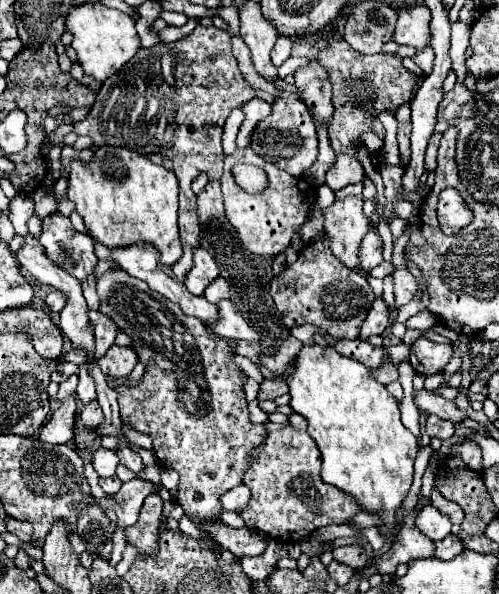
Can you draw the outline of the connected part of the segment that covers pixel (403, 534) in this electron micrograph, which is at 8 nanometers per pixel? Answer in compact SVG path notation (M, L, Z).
M420 494L418 496L418 504L404 518L394 546L386 554L382 554L362 576L370 578L376 570L380 574L394 576L394 570L396 570L398 564L414 560L414 558L432 558L434 556L434 552L436 552L434 540L430 540L426 534L422 534L420 528L416 526L416 518L418 518L418 514L422 512L424 506L426 506L426 498Z

